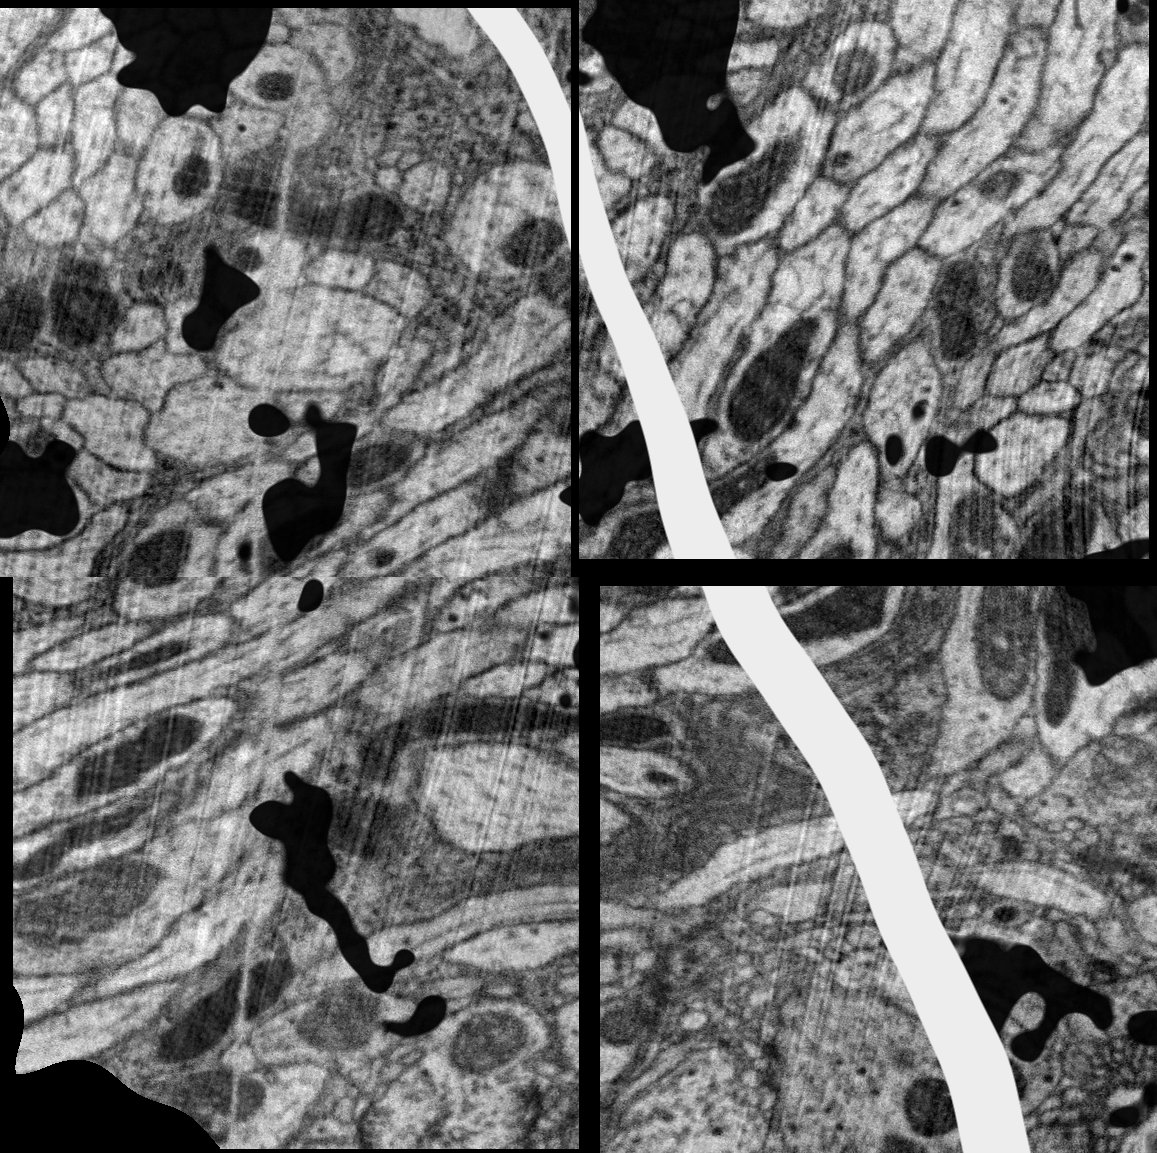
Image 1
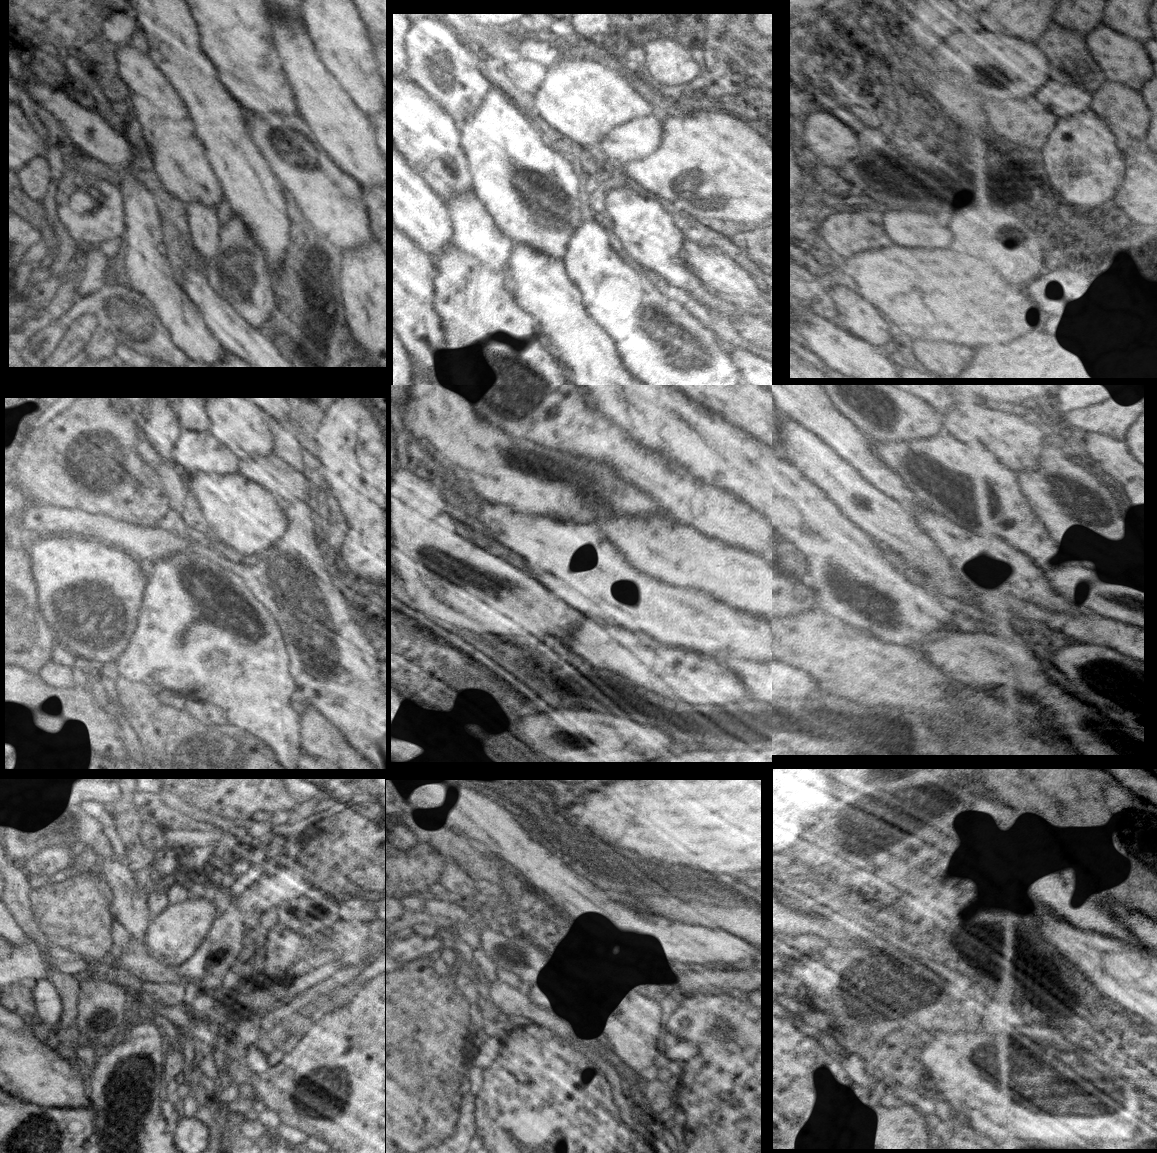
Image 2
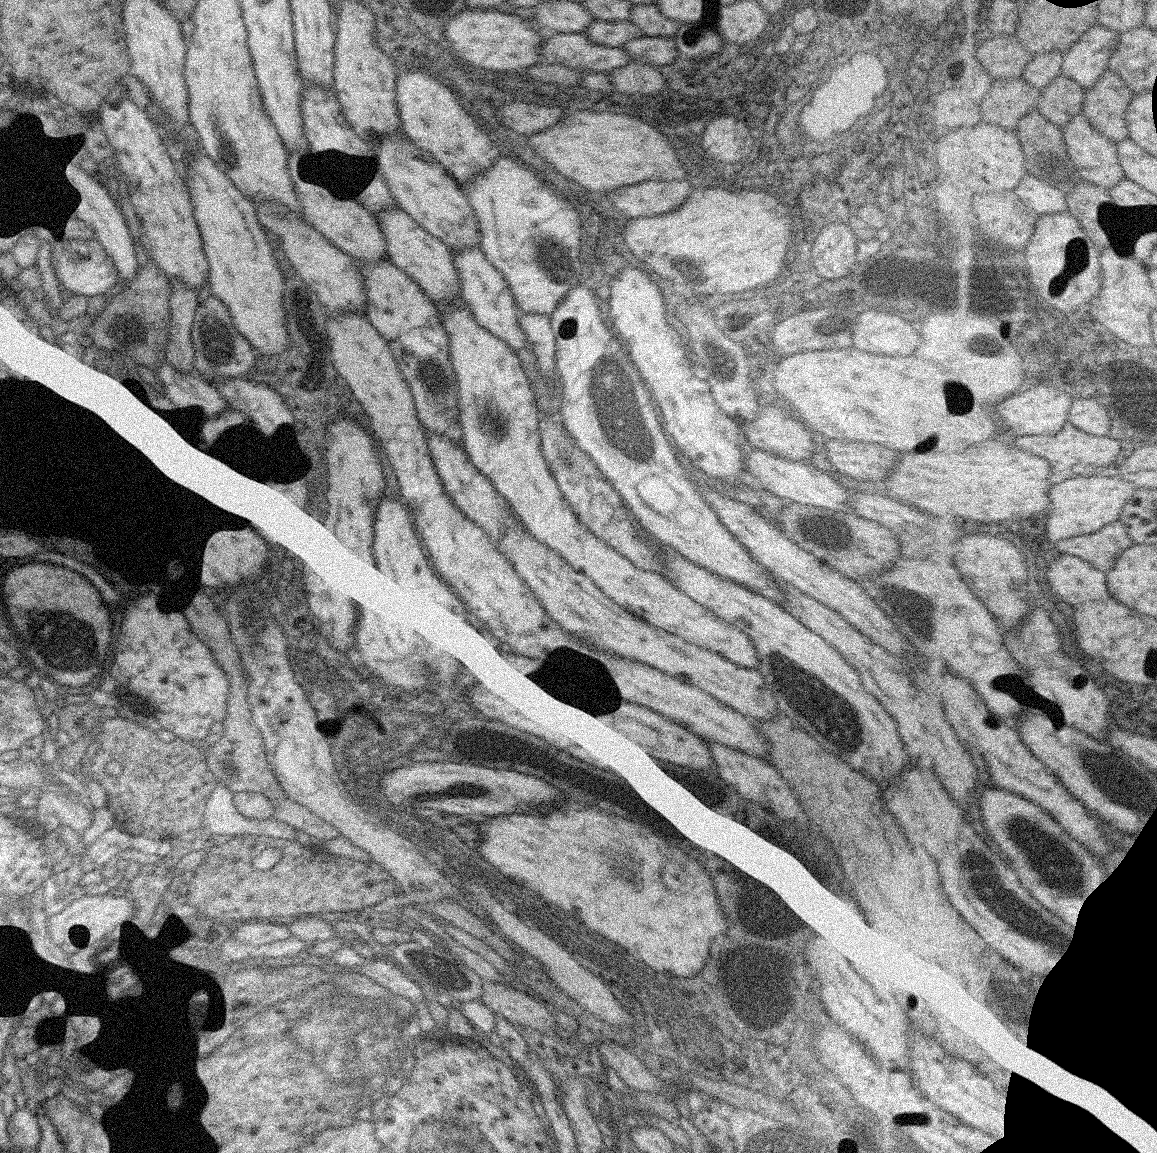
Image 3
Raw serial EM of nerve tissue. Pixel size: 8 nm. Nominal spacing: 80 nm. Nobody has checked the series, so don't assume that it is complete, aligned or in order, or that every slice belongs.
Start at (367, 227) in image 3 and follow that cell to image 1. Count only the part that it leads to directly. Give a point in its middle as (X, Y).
(989, 133)

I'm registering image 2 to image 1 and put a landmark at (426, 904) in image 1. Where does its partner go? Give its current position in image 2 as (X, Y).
(817, 890)

